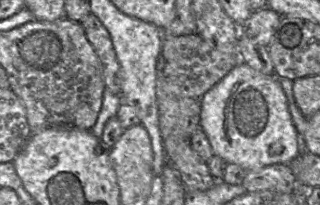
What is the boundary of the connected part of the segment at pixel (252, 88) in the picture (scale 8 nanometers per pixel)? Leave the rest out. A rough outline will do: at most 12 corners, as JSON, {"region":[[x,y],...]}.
{"region":[[240,61],[204,94],[214,155],[289,164],[299,135],[275,74]]}

